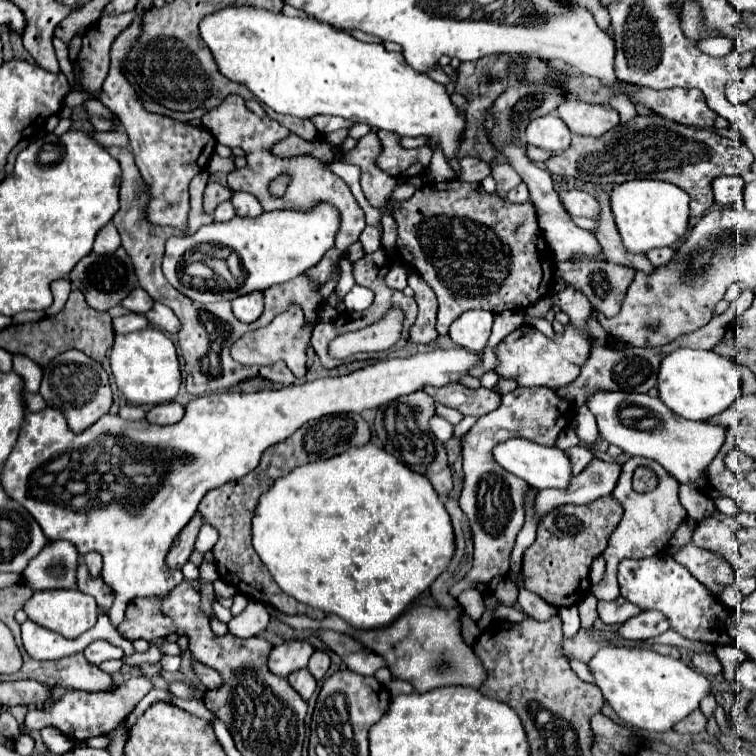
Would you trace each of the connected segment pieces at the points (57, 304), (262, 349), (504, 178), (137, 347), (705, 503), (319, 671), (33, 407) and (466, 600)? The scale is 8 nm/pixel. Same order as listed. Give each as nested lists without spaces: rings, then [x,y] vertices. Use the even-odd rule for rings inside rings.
[[[55,280],[51,284],[51,292],[53,292],[53,304],[51,308],[47,310],[47,314],[59,314],[59,310],[63,310],[67,298],[69,298],[69,292],[71,292],[71,284],[69,280]]]
[[[293,304],[285,314],[279,314],[269,326],[257,328],[253,332],[247,332],[243,338],[239,338],[231,348],[231,356],[241,364],[257,364],[257,366],[269,366],[269,364],[283,360],[297,378],[303,378],[307,372],[307,366],[305,366],[307,364],[307,346],[311,340],[313,326],[315,324],[305,322],[303,310]]]
[[[495,164],[493,166],[493,178],[495,178],[497,190],[501,194],[509,192],[511,188],[515,188],[521,182],[521,176],[509,164]]]
[[[155,326],[129,334],[117,334],[111,348],[111,370],[117,388],[127,396],[131,404],[155,406],[171,402],[181,386],[179,358],[173,342]]]
[[[679,484],[679,502],[687,510],[687,516],[691,520],[695,520],[695,522],[713,518],[715,512],[717,512],[713,498],[705,496],[703,492],[699,492],[699,490],[691,488],[691,486]]]
[[[317,650],[313,656],[311,656],[311,660],[309,660],[309,672],[317,678],[317,680],[321,680],[325,674],[327,674],[327,670],[329,670],[329,664],[331,664],[331,660],[329,660],[329,654],[325,652],[325,650]]]
[[[23,392],[23,404],[25,404],[27,412],[37,412],[47,406],[39,394],[31,394],[31,392]]]
[[[465,590],[461,592],[461,596],[457,598],[457,602],[461,604],[461,608],[465,608],[465,614],[471,618],[471,620],[479,620],[483,610],[485,610],[485,604],[483,604],[483,594],[477,592],[477,590]]]

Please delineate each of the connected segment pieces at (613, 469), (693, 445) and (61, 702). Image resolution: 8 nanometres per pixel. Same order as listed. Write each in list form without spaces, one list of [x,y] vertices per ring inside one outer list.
[[[593,458],[591,464],[579,474],[571,478],[571,486],[567,490],[541,490],[537,494],[535,512],[537,520],[563,504],[589,504],[597,498],[609,496],[617,486],[621,466],[617,462],[605,462],[601,458]]]
[[[597,390],[587,398],[587,408],[597,418],[597,426],[601,436],[619,448],[627,452],[629,456],[643,456],[649,460],[659,462],[673,478],[685,484],[695,484],[701,478],[701,472],[711,464],[715,454],[725,442],[727,430],[723,426],[713,426],[707,422],[695,422],[679,418],[675,412],[671,412],[659,398],[651,398],[649,394],[629,394],[629,392],[611,392],[611,390]]]
[[[131,678],[125,684],[121,684],[117,690],[113,692],[67,692],[63,694],[59,700],[55,700],[49,708],[41,708],[41,710],[31,710],[25,718],[25,726],[29,730],[41,730],[45,726],[53,726],[57,728],[61,734],[65,734],[67,738],[75,740],[75,742],[85,742],[93,736],[103,736],[109,734],[113,728],[117,728],[123,718],[127,718],[133,708],[137,706],[137,702],[147,696],[151,692],[153,684],[149,682],[149,678]]]

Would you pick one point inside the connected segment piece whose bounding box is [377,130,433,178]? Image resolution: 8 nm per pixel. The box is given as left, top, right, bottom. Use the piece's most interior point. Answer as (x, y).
(395, 160)

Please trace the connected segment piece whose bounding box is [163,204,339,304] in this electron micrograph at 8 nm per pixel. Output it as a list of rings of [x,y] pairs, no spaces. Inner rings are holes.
[[[317,204],[309,212],[293,212],[293,210],[273,210],[273,212],[263,212],[257,218],[231,218],[229,222],[211,222],[207,226],[201,226],[195,234],[191,236],[171,236],[165,244],[165,254],[163,254],[163,274],[169,280],[173,288],[177,288],[181,294],[187,298],[209,304],[209,302],[219,302],[219,300],[233,300],[237,296],[249,294],[253,290],[267,290],[273,284],[283,284],[299,274],[303,274],[307,268],[315,266],[323,254],[333,248],[335,244],[335,234],[339,230],[339,214],[331,204]],[[207,242],[207,244],[219,244],[235,250],[241,260],[243,272],[243,282],[229,292],[213,292],[213,290],[195,290],[191,286],[181,284],[177,268],[179,262],[185,258],[185,252],[191,252],[197,244]]]

